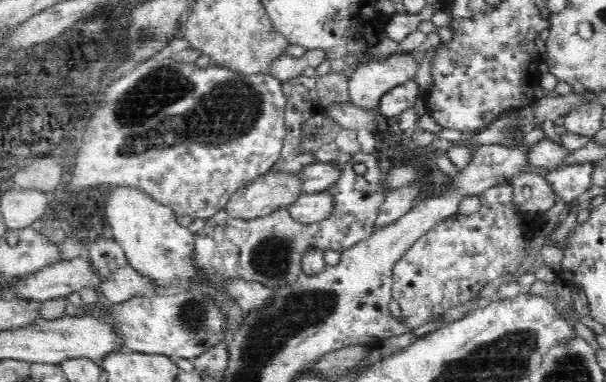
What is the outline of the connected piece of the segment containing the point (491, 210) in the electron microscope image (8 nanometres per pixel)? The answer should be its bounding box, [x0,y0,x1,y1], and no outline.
[392,180,528,329]

